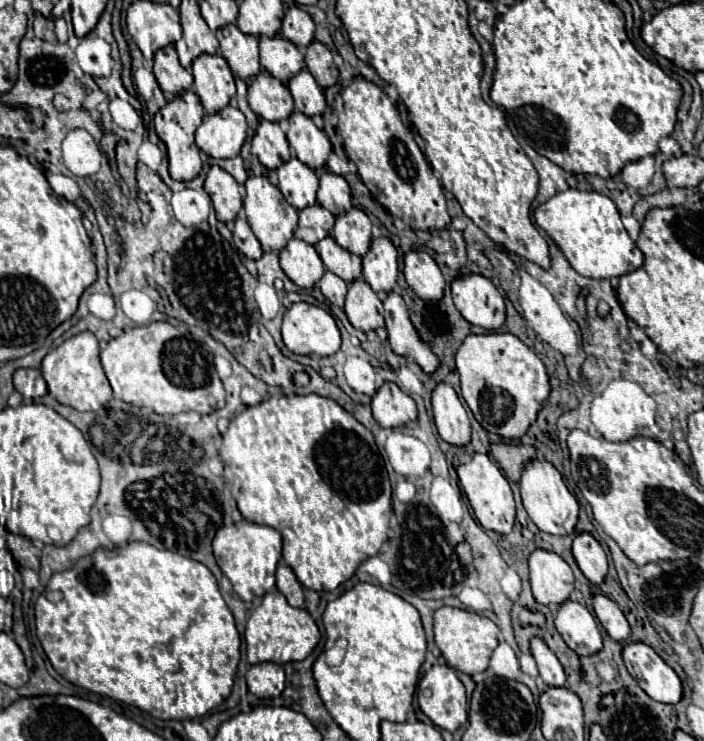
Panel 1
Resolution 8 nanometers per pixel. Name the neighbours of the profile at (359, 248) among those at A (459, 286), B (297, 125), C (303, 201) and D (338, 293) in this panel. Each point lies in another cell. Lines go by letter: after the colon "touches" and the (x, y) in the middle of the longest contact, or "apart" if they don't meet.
A: apart
B: apart
C: apart
D: apart

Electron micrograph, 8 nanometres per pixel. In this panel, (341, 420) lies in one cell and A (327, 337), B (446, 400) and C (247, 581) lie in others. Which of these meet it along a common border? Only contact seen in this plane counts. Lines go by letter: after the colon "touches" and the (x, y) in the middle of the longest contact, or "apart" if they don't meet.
A: apart
B: apart
C: touches (268, 526)

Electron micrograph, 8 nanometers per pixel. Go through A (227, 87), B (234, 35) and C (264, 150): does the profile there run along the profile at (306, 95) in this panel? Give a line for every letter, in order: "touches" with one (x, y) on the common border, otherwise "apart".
A: apart
B: apart
C: apart

